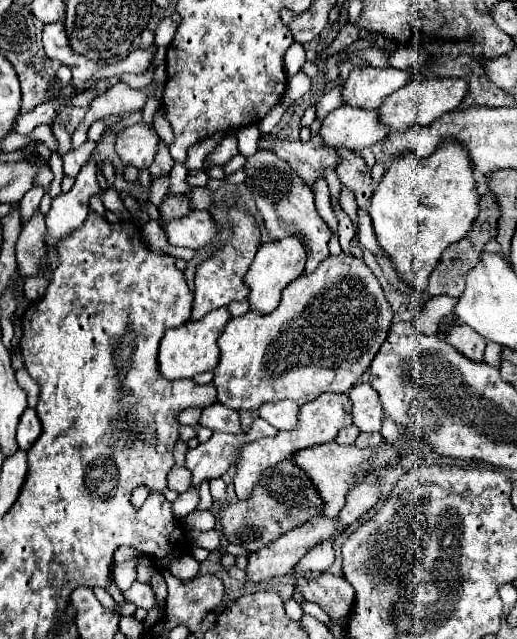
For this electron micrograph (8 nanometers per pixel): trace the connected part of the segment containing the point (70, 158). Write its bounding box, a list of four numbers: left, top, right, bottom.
[63,141,95,177]

